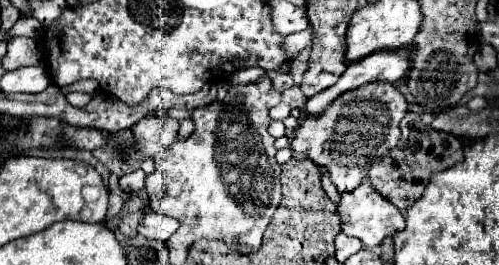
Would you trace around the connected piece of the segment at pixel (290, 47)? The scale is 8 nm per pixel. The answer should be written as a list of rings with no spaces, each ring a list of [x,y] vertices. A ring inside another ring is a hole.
[[[304,29],[304,31],[300,31],[300,33],[292,33],[292,35],[286,37],[286,41],[284,41],[284,51],[288,53],[288,57],[294,57],[294,55],[298,55],[302,49],[310,47],[310,43],[312,43],[312,29]]]

